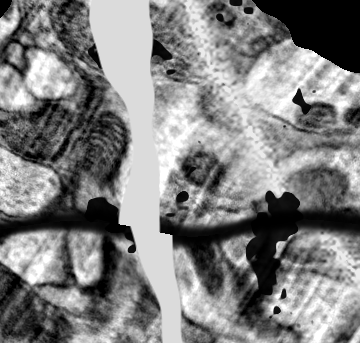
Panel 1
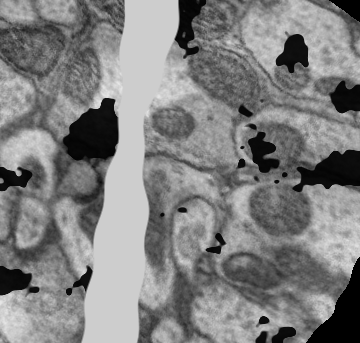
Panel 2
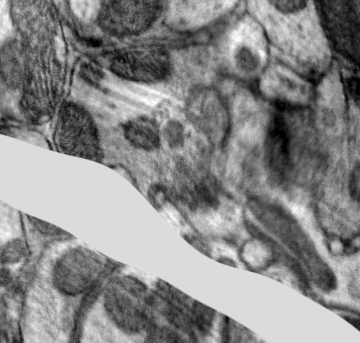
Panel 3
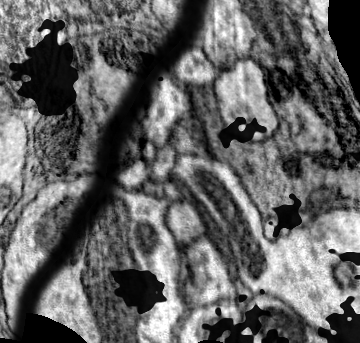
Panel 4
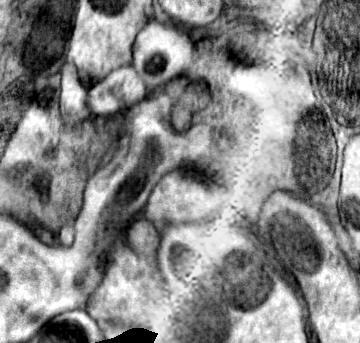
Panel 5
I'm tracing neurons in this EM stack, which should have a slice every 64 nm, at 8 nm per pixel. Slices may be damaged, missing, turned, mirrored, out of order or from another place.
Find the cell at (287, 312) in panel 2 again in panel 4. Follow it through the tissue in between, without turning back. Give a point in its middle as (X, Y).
(206, 277)

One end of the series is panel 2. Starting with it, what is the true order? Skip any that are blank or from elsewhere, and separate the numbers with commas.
2, 1, 5, 3, 4

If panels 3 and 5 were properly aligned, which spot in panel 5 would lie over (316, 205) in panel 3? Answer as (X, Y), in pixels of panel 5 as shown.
(82, 196)

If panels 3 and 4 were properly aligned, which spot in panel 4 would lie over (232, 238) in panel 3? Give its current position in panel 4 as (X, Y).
(157, 195)

